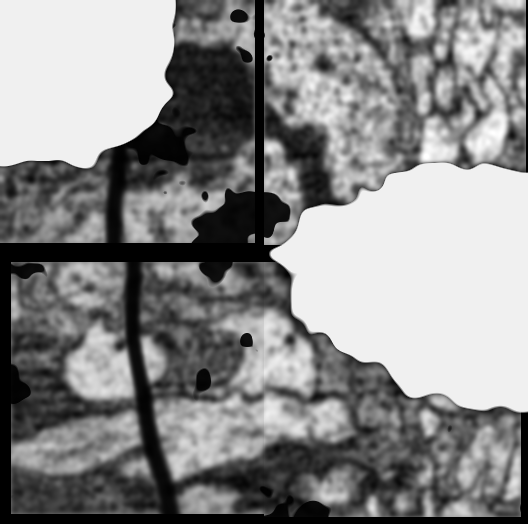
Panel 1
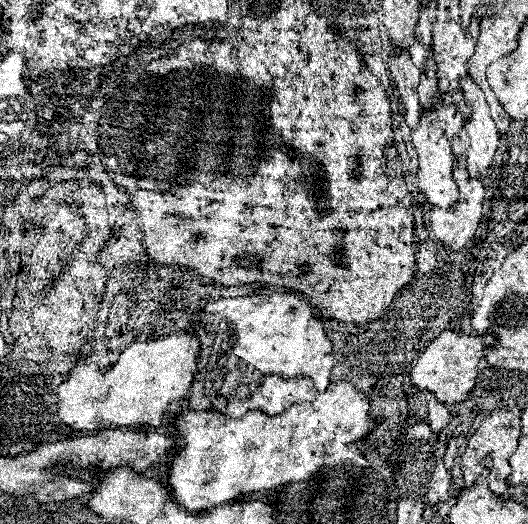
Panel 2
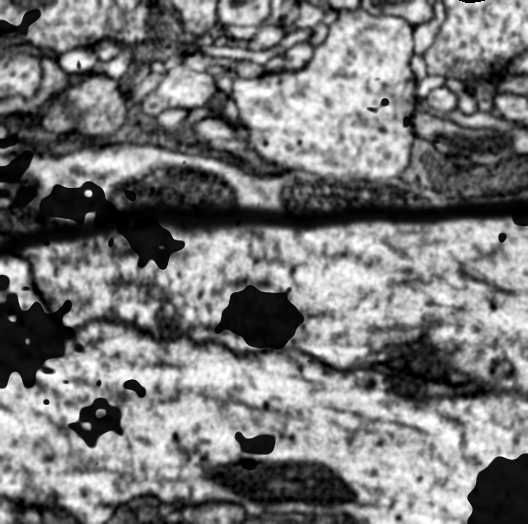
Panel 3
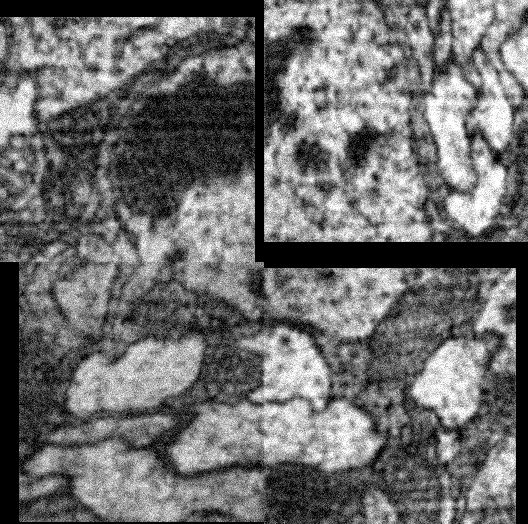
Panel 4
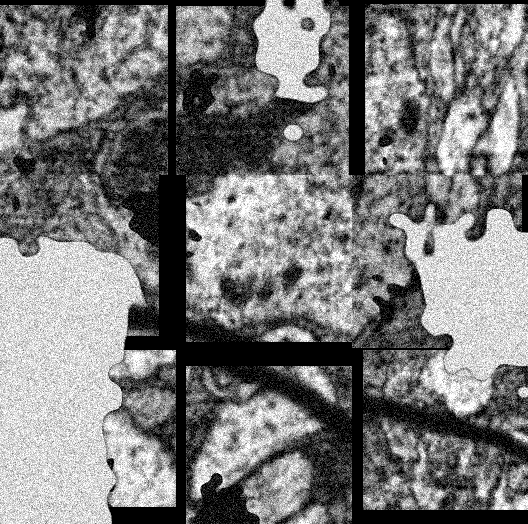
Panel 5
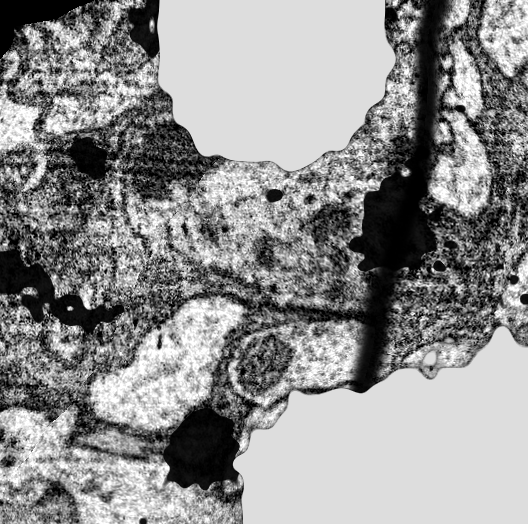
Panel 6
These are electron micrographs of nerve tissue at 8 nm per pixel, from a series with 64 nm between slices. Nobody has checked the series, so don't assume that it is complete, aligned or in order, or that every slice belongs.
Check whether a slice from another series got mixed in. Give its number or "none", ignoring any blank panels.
3

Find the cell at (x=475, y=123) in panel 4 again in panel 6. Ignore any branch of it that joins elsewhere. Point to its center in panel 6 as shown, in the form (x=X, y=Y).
(x=467, y=85)

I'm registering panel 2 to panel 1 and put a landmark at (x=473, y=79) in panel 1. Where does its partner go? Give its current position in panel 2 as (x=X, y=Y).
(x=456, y=93)

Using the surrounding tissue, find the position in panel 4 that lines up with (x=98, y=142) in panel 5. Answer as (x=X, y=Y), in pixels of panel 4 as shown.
(x=109, y=128)

